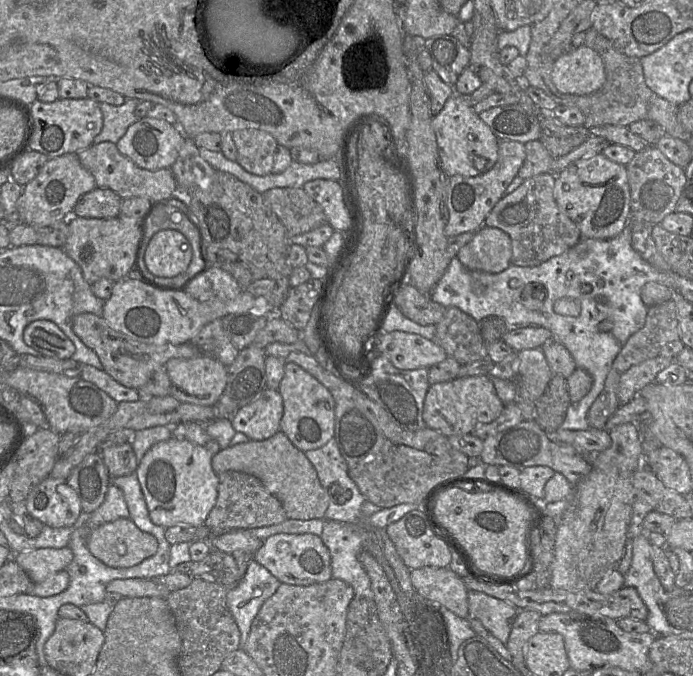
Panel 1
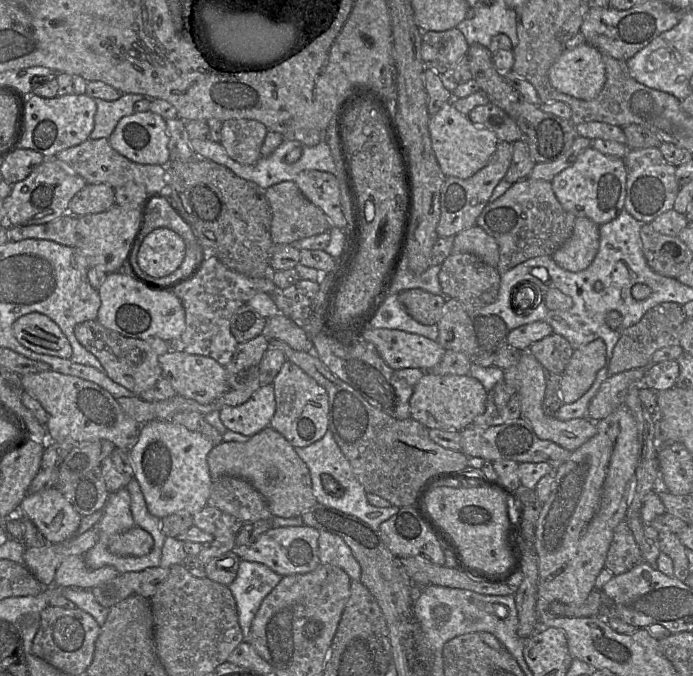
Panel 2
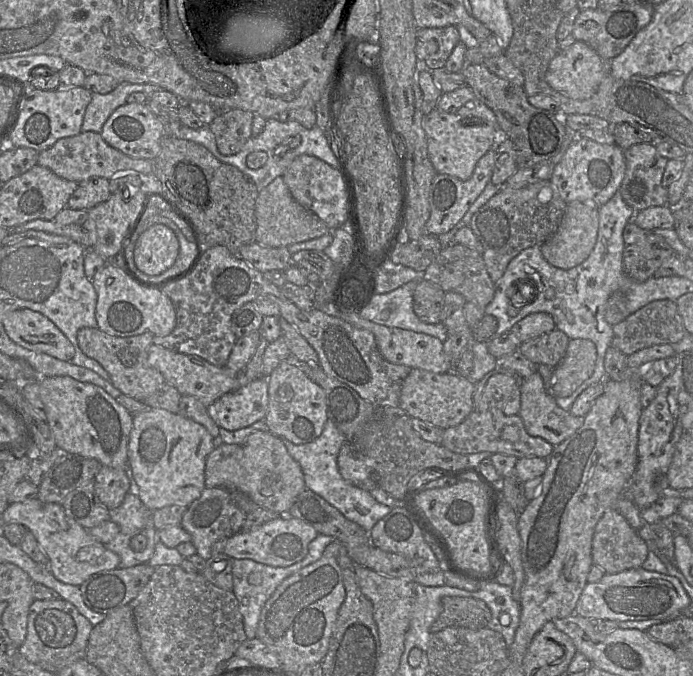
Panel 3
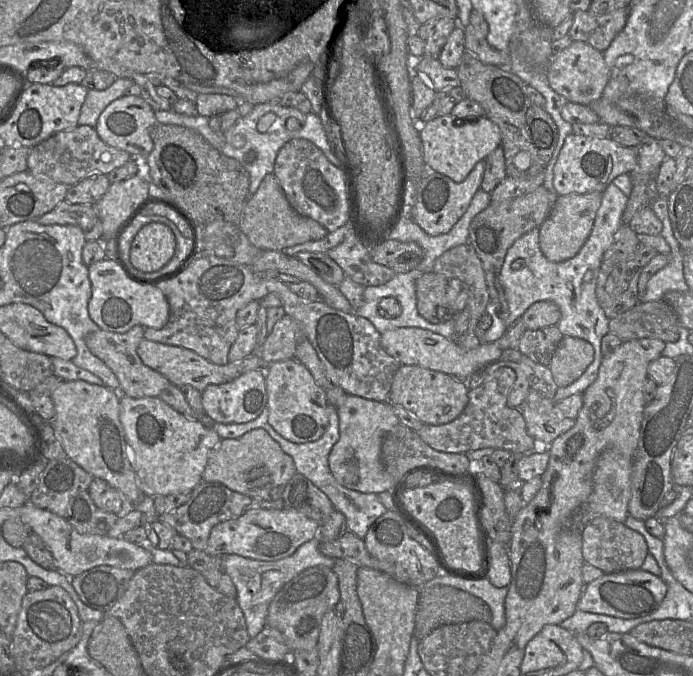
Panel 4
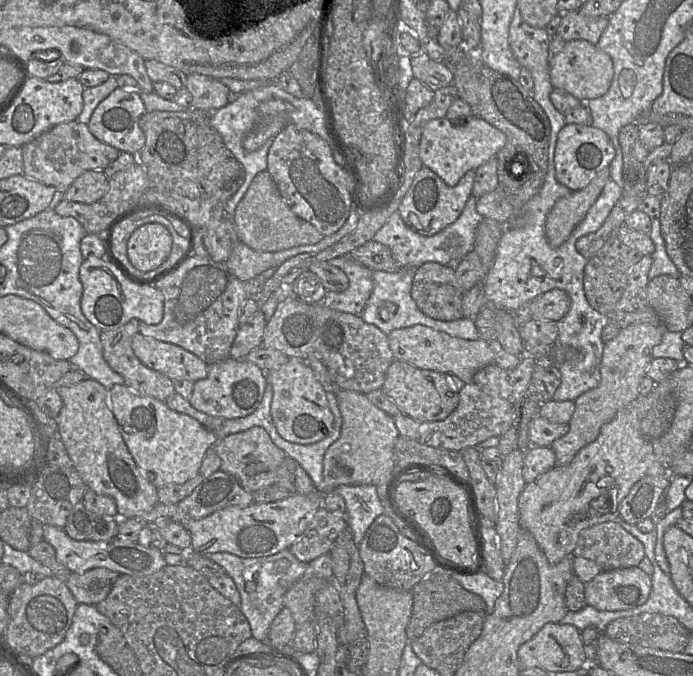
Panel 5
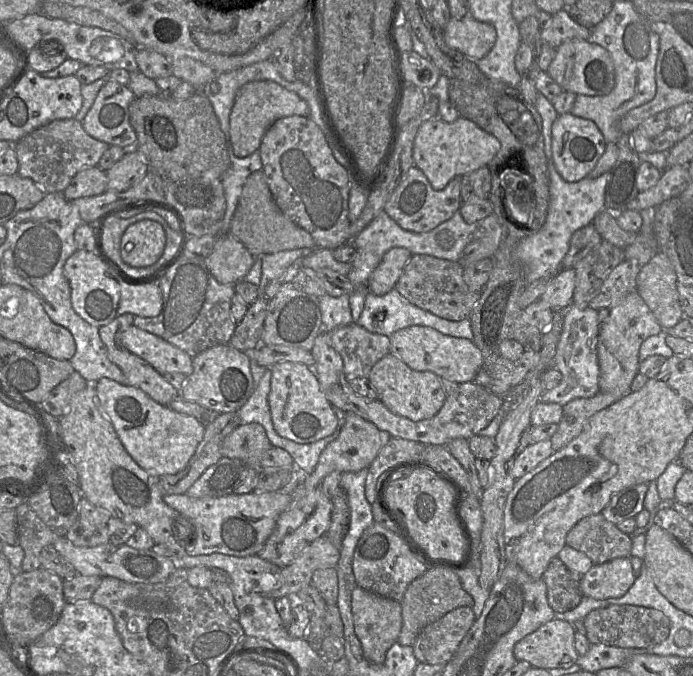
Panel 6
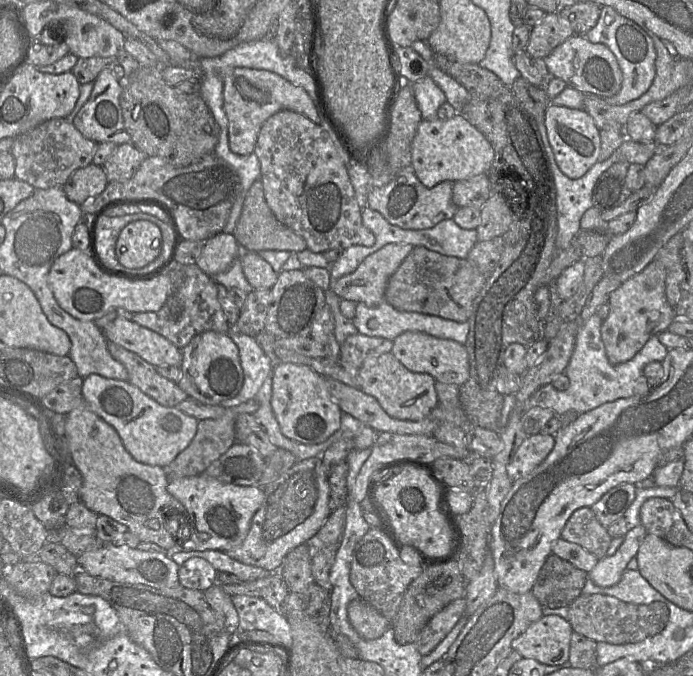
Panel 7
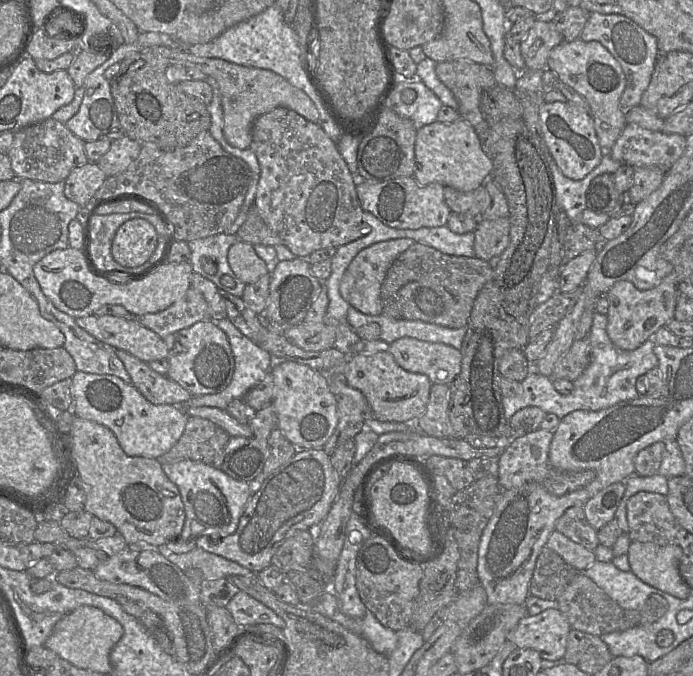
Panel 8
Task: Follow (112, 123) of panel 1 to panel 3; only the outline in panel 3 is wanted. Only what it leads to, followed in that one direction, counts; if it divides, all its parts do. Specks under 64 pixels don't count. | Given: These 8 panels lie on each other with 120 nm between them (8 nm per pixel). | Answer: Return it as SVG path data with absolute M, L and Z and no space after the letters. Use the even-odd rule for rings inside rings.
M122 82L107 94L93 93L92 100L86 108L82 131L101 133L102 128L110 115L120 106L127 103L127 98L133 92L142 92L147 96L163 90L161 87L150 83Z

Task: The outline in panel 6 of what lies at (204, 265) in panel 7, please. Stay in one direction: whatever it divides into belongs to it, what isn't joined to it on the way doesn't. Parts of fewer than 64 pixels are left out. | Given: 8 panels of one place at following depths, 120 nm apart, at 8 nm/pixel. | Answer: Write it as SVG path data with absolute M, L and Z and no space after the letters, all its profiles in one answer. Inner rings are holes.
M222 232L204 262L218 282L234 285L244 280L255 259L235 236L230 232Z

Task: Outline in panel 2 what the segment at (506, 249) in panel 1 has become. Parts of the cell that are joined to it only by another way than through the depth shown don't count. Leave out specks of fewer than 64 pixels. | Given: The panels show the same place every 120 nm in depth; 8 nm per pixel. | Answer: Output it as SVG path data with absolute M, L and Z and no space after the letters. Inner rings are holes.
M478 225L455 235L452 251L475 254L494 268L499 262L499 246L496 239Z

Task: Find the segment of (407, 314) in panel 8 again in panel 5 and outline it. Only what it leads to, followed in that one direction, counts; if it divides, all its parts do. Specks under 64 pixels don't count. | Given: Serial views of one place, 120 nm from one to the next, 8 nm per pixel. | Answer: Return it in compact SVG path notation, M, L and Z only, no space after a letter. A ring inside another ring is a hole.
M426 262L414 271L411 296L418 308L433 319L463 318L463 293L454 265Z

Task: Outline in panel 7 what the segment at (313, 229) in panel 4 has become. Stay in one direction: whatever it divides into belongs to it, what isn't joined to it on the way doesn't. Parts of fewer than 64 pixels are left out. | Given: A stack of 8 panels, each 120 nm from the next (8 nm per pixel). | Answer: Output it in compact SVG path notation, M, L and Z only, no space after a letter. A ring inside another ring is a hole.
M261 174L260 179L254 181L247 193L246 199L243 204L242 213L236 224L233 235L243 250L249 250L254 252L258 252L260 250L284 250L290 252L298 252L303 251L307 248L306 241L303 239L303 237L279 222L270 207L268 206L264 196Z

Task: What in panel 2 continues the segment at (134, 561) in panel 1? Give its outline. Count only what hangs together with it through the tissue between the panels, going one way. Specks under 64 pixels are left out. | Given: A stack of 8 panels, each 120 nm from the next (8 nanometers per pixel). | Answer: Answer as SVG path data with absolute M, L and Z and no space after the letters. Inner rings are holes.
M139 526L115 535L109 542L109 551L120 556L144 556L150 553L154 539L150 533Z

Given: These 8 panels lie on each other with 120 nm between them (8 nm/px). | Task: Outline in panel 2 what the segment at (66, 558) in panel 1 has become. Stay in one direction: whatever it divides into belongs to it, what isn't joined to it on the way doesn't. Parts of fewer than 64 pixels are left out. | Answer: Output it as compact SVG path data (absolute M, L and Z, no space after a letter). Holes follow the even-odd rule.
M97 527L85 531L80 536L57 544L46 544L42 547L27 548L23 553L24 565L44 586L54 584L56 570L69 556L84 554L96 545L99 540Z

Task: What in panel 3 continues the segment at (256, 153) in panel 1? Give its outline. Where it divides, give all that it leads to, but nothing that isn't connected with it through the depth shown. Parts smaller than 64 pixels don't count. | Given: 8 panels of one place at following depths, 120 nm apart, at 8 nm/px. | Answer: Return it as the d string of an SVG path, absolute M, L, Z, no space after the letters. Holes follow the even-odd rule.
M241 109L219 111L208 126L221 154L229 156L242 150L252 137L253 116L253 113Z

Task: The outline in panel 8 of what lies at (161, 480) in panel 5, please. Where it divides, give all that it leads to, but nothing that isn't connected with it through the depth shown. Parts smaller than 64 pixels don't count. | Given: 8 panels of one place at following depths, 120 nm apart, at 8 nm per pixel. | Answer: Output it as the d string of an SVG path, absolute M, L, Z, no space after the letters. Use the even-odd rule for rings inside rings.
M76 371L72 381L73 413L82 419L108 427L116 436L122 450L128 456L155 458L167 453L180 439L188 419L179 405L156 405L148 401L136 387L115 375L93 374Z

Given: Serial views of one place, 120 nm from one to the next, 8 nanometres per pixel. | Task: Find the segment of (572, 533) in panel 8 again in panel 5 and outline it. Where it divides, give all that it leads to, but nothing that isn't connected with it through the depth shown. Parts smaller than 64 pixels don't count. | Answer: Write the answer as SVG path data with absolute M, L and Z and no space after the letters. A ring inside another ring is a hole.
M608 521L582 530L574 555L593 561L602 570L615 570L638 566L646 554L643 544L618 521Z

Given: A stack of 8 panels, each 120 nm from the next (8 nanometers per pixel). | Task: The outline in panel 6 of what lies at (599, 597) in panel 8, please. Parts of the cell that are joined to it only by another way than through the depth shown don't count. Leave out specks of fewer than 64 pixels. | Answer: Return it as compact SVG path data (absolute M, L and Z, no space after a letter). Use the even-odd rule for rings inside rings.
M612 604L597 608L582 621L583 632L593 644L604 644L621 648L650 648L665 641L670 633L670 619L661 611L637 606Z

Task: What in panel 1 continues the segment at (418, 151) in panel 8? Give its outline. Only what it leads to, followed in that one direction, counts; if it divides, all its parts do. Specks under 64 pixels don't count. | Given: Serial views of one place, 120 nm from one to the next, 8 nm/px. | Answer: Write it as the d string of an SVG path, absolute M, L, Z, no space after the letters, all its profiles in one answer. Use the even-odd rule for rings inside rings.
M452 87L452 96L446 101L440 113L433 116L432 119L439 157L444 171L450 177L455 175L479 176L491 170L497 162L499 139L474 111L470 99L460 95L455 87Z

